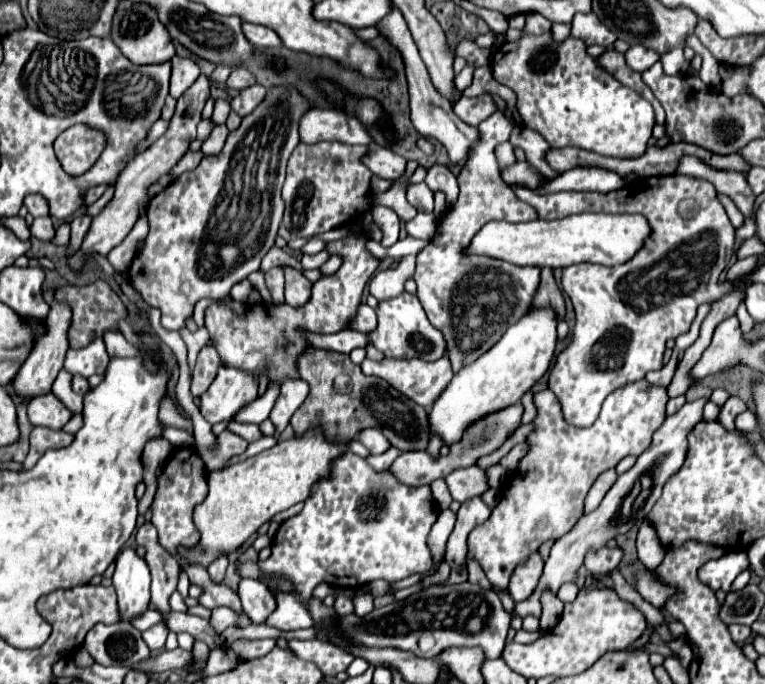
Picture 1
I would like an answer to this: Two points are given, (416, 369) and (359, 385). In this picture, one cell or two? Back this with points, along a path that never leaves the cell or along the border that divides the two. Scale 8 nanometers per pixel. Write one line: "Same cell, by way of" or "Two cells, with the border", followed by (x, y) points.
Two cells, with the border (360, 366), (366, 376), (385, 380), (392, 388), (401, 392), (406, 398), (427, 409)

